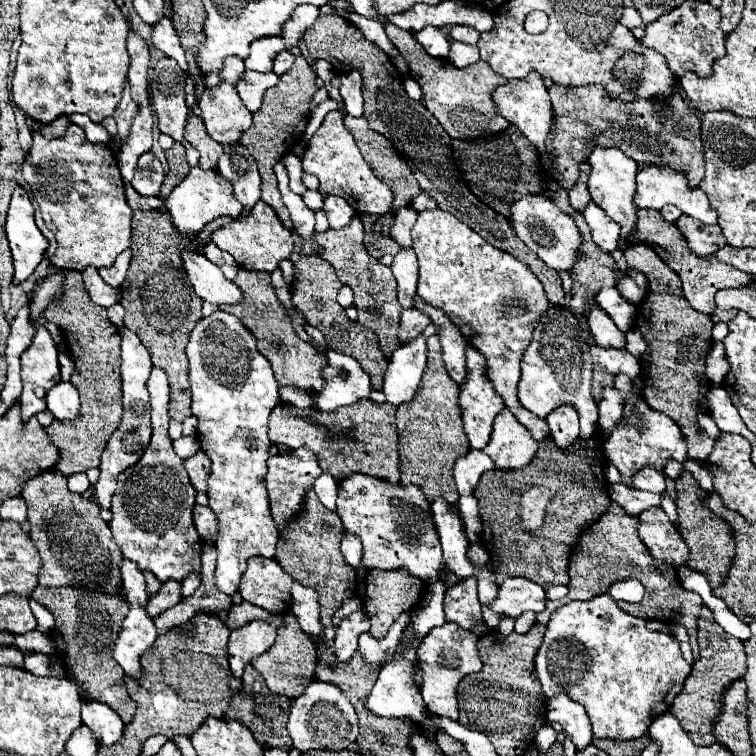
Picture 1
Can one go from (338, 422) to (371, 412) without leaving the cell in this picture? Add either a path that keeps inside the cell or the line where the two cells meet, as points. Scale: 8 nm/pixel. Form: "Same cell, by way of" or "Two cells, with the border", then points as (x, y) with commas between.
Same cell, by way of (351, 411)

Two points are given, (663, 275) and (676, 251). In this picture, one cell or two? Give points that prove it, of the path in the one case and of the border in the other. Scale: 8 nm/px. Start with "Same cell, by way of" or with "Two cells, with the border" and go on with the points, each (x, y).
Two cells, with the border (636, 243), (648, 244), (654, 251), (657, 251), (657, 254), (668, 264), (668, 267), (678, 274), (682, 282), (684, 297), (690, 305)

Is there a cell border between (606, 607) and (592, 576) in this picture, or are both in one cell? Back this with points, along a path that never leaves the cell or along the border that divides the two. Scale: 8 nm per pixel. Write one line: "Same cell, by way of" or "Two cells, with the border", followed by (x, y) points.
Two cells, with the border (570, 602), (585, 601), (588, 599), (593, 599), (594, 597), (600, 595), (604, 595), (604, 593), (607, 593)

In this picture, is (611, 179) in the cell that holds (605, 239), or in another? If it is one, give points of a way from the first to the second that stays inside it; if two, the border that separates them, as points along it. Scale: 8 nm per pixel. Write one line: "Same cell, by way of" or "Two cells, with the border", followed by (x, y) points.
Two cells, with the border (591, 202), (598, 205), (604, 213), (608, 214), (608, 217), (612, 218), (612, 221), (620, 225), (621, 231), (618, 238), (618, 247)

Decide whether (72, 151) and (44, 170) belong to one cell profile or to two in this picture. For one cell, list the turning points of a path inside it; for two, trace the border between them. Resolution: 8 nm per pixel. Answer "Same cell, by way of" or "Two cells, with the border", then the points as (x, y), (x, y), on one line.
Same cell, by way of (58, 159)

